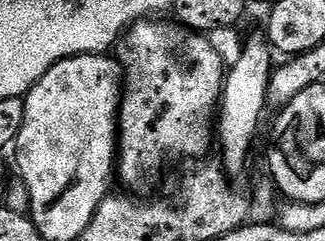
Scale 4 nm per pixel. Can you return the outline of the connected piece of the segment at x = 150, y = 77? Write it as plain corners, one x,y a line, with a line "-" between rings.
145,18
136,21
123,36
120,37
114,48
114,56
122,69
122,99
120,102
120,115
118,117
118,180
125,184
129,193
140,198
148,198
152,191
160,184
160,179
164,176
164,167
172,164
175,160
192,160
195,156
204,156
208,152
208,147
214,144
214,117
218,112
220,96
224,92
224,77
226,75
226,65
218,52
214,50
207,35
194,32
190,28
184,27
179,22
167,24
164,18

